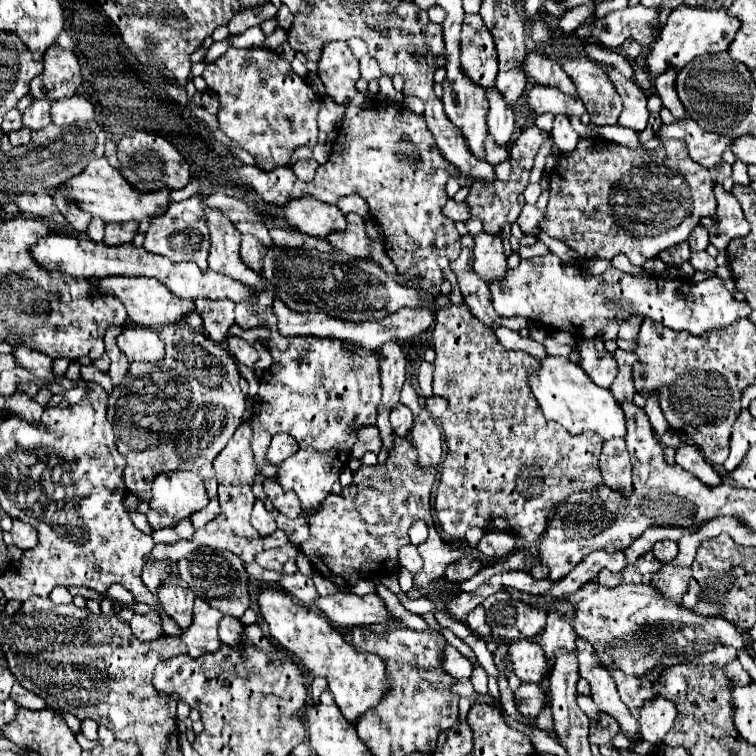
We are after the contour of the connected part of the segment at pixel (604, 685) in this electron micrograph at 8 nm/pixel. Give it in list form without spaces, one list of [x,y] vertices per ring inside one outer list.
[[[578,638],[576,640],[576,654],[578,654],[580,676],[590,682],[592,700],[598,704],[598,710],[612,714],[622,724],[622,730],[628,736],[634,736],[638,730],[636,718],[630,714],[626,704],[620,700],[614,680],[610,678],[610,672],[596,660],[594,648],[588,646],[588,642],[584,638]]]

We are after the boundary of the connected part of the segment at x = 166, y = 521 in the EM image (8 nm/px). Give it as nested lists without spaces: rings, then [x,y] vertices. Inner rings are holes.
[[[188,471],[161,473],[152,486],[154,498],[146,514],[152,528],[170,528],[208,504],[201,478]]]

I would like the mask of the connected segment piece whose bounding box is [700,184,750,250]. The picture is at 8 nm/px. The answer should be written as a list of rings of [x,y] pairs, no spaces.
[[[716,184],[714,194],[716,194],[716,202],[718,202],[716,214],[702,218],[700,224],[704,228],[708,228],[710,242],[718,250],[724,250],[730,240],[746,236],[750,232],[750,224],[746,222],[742,208],[740,208],[738,200],[732,196],[732,192],[726,192],[720,184]]]

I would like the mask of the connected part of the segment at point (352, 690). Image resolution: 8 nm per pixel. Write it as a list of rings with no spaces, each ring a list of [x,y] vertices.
[[[274,588],[258,590],[258,606],[264,622],[270,628],[270,636],[286,652],[296,656],[308,672],[312,672],[314,676],[324,676],[328,680],[336,706],[348,722],[356,722],[360,714],[376,706],[384,692],[390,688],[386,664],[376,654],[358,652],[354,646],[344,642],[342,634],[332,624],[328,624],[328,620],[320,612],[314,612],[314,608],[306,608],[284,590]]]

